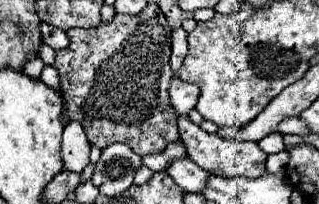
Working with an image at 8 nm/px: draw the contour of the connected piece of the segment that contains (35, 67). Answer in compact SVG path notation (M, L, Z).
M35 56L35 58L31 58L27 64L25 64L25 74L29 74L31 78L39 78L39 74L41 74L41 70L43 70L43 60L39 58L39 56Z

